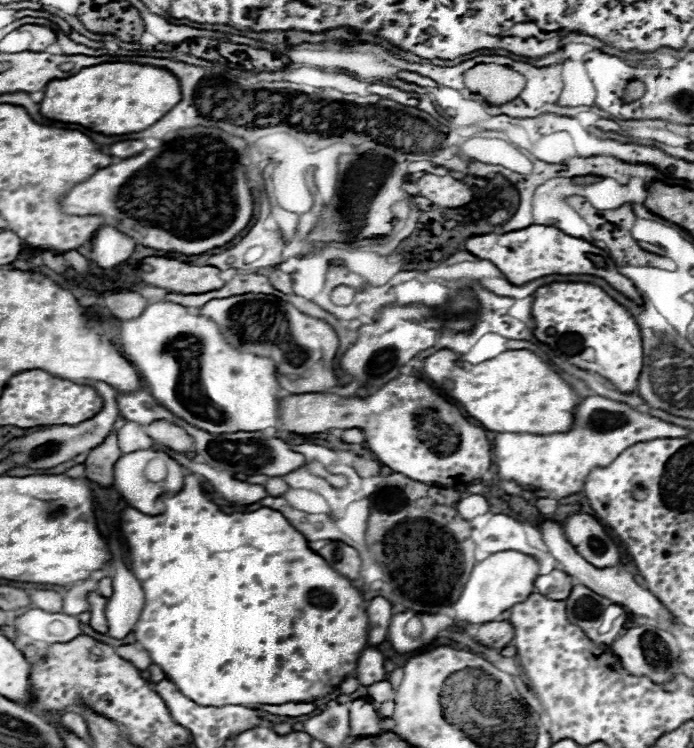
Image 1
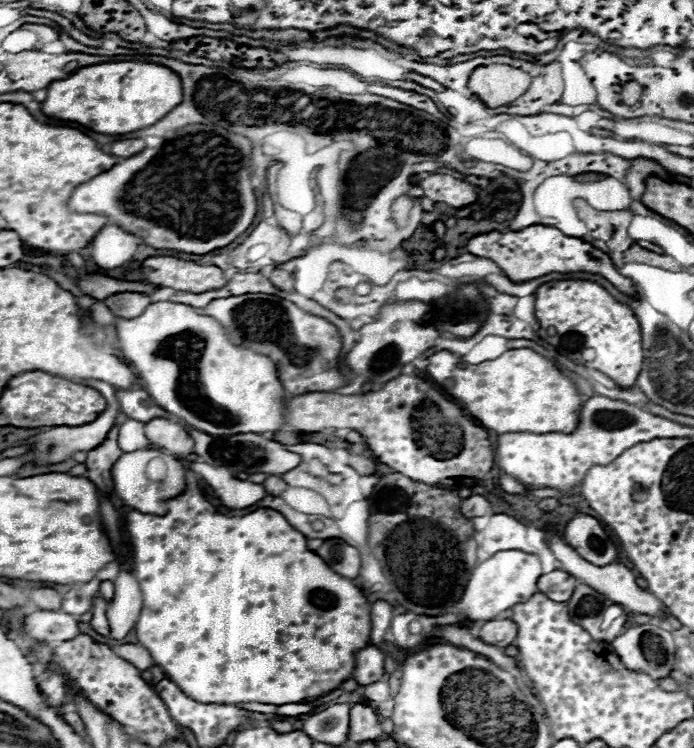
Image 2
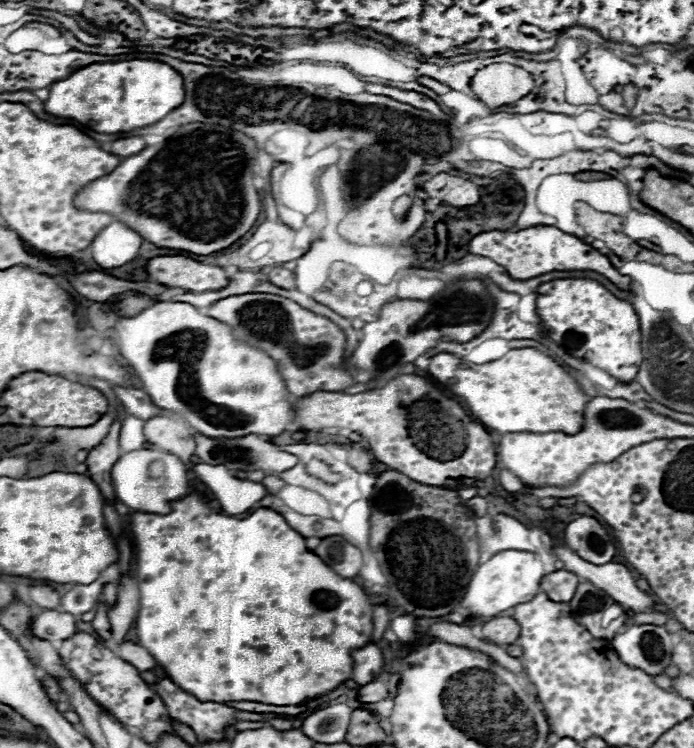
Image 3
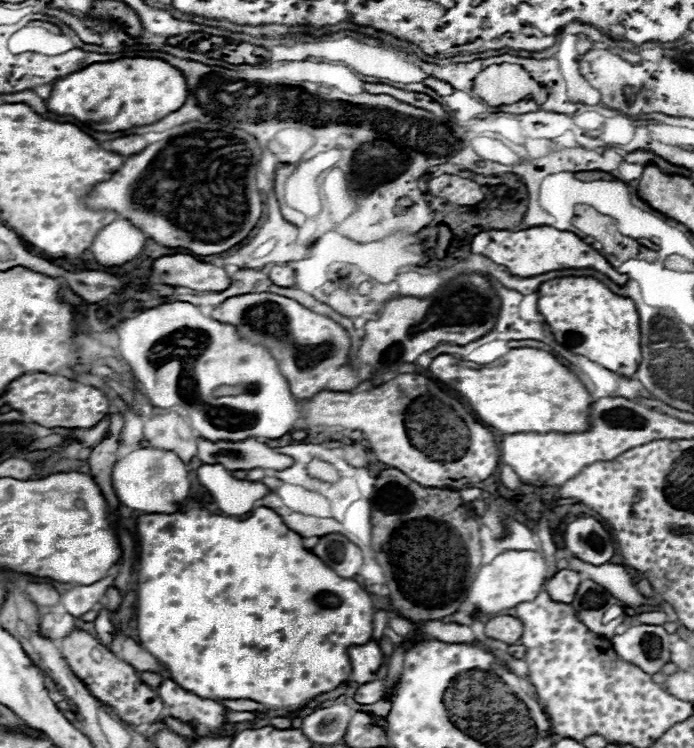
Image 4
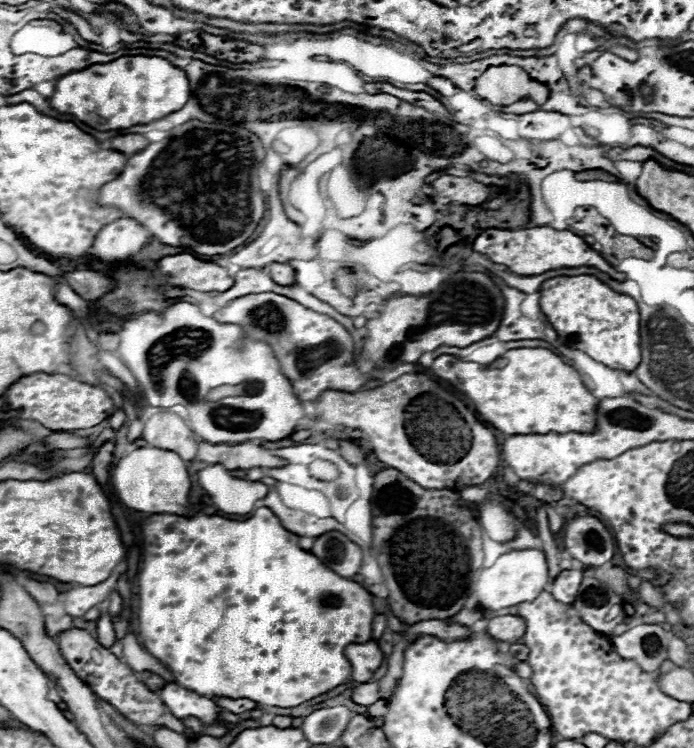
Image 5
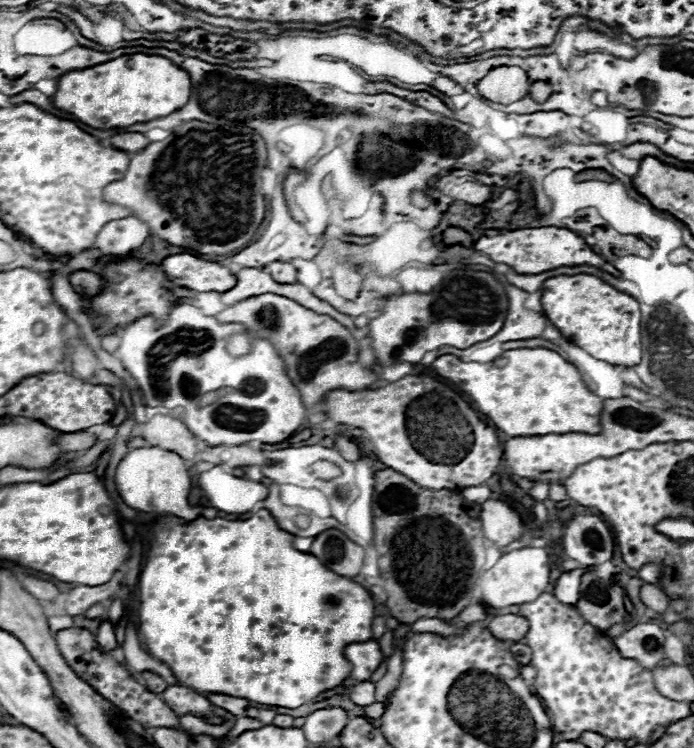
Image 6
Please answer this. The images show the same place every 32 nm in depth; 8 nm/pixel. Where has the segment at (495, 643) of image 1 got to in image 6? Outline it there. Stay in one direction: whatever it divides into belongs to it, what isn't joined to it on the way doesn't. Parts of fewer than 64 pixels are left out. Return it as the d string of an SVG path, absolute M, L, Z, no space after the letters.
M506 614L506 616L496 616L488 622L488 630L492 636L498 640L510 640L518 642L526 632L528 632L528 622L522 616L516 614Z

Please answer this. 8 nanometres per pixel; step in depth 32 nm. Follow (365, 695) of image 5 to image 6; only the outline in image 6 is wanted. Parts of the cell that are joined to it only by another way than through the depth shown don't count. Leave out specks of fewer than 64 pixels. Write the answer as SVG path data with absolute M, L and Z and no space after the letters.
M358 682L350 692L350 700L354 704L358 704L358 706L368 706L368 704L376 702L374 692L376 692L376 684L374 682Z

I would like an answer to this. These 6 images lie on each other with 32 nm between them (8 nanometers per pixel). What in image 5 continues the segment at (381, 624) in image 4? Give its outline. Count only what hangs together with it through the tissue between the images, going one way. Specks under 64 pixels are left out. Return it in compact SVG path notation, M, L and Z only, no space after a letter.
M376 614L374 616L374 622L372 622L372 638L374 640L378 640L382 634L384 634L384 630L386 630L386 614Z

